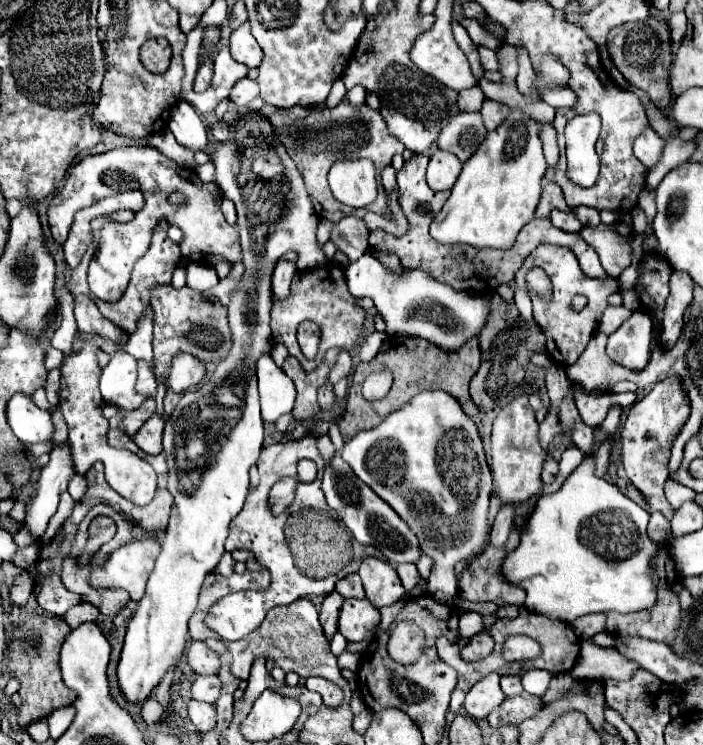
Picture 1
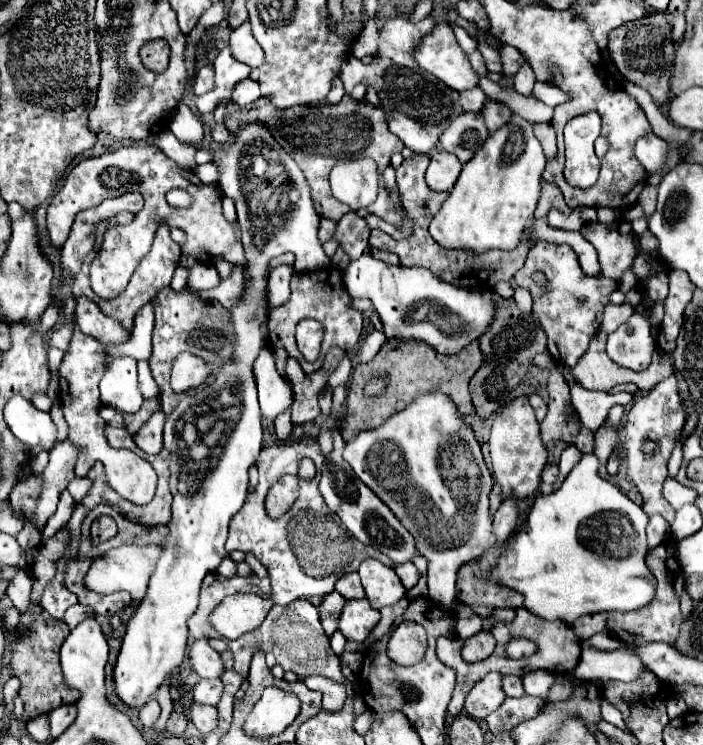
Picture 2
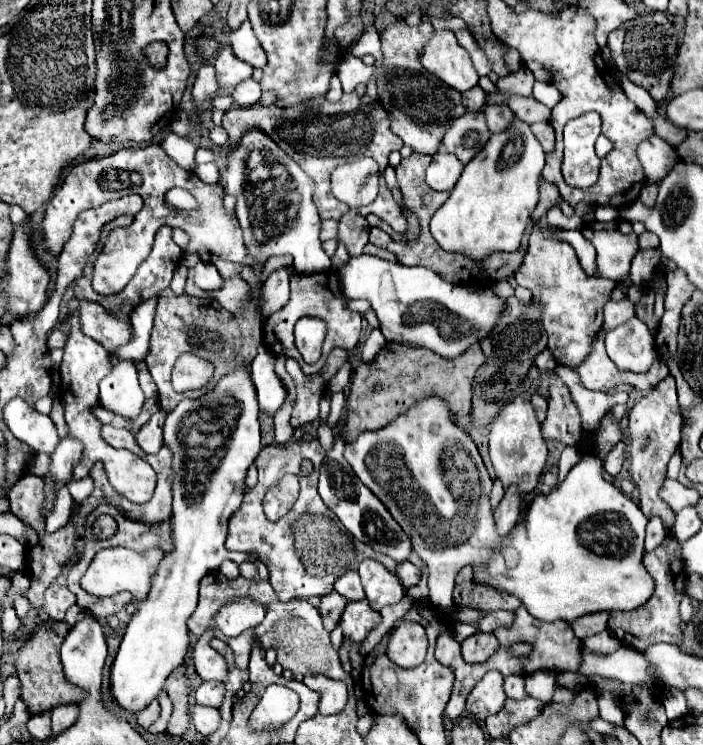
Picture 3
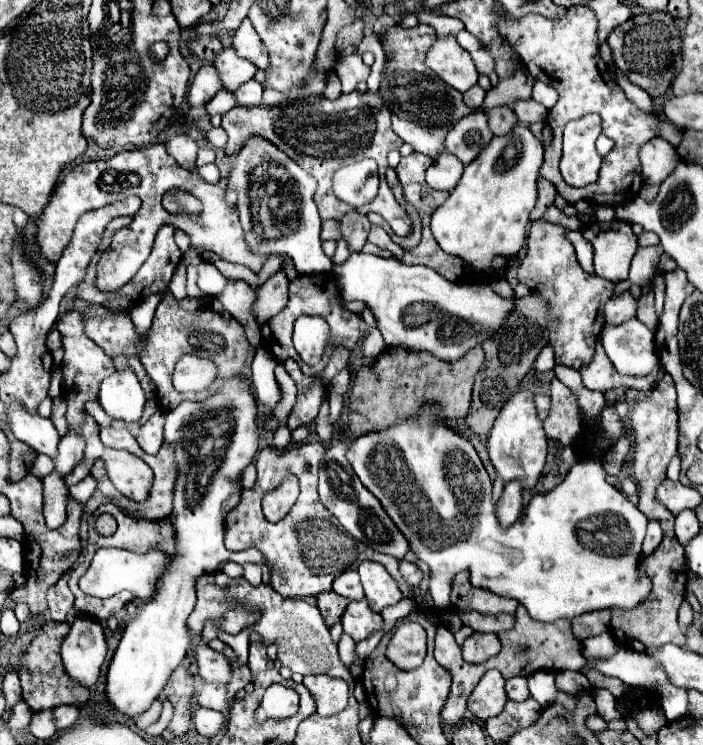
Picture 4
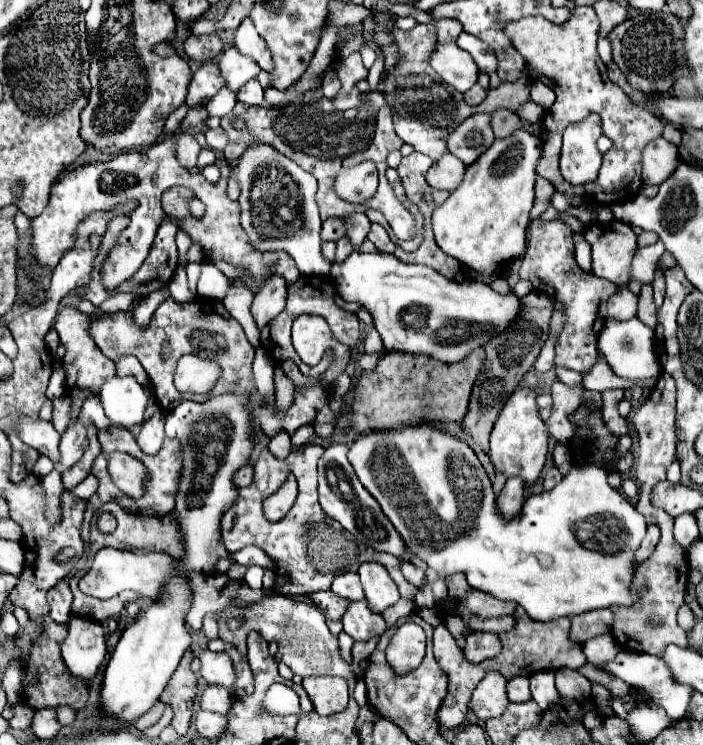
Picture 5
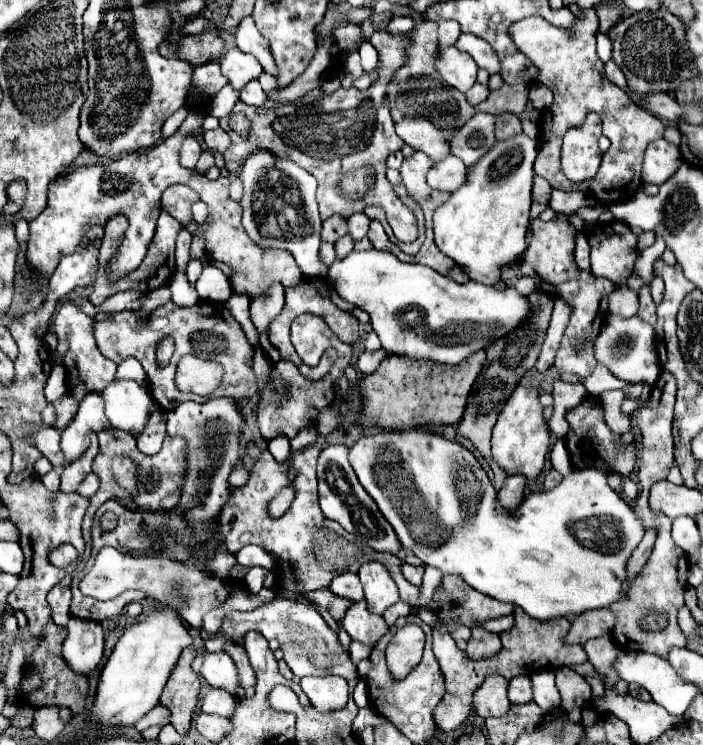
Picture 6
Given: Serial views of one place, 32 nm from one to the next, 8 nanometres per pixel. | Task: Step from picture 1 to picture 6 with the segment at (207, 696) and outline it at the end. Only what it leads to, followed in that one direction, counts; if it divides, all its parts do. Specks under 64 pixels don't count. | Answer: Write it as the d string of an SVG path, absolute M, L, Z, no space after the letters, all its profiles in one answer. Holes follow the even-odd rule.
M210 688L202 698L202 712L208 712L208 714L230 718L234 708L236 708L236 698L228 696L228 692L218 688Z

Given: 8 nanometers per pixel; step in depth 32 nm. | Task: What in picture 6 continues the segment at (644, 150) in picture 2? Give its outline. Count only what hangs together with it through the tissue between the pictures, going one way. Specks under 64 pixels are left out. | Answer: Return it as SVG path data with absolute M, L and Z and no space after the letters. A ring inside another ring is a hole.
M664 138L654 140L646 148L642 180L648 184L664 184L664 180L668 180L676 172L676 168L680 168L682 162L684 160L678 146L666 142Z

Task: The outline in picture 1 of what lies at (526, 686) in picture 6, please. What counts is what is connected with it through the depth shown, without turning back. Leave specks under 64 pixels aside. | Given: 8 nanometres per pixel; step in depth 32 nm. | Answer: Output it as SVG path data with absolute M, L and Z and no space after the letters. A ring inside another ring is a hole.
M502 676L500 684L502 684L502 690L506 696L518 696L524 690L520 684L520 676Z

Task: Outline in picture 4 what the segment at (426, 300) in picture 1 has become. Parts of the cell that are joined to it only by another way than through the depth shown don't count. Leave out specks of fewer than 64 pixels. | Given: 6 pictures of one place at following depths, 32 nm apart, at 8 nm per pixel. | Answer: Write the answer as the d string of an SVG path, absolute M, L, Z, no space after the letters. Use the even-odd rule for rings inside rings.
M352 252L350 258L344 264L338 264L332 268L332 274L336 276L336 284L340 288L340 296L348 300L360 300L364 302L374 318L380 334L384 336L386 346L400 346L408 350L418 352L432 352L440 360L458 360L474 346L488 340L492 334L496 334L504 320L514 310L514 298L502 298L498 296L488 284L476 282L476 284L456 284L444 280L438 272L434 272L428 266L408 266L402 264L396 258L382 258L376 254L364 254L364 252Z

